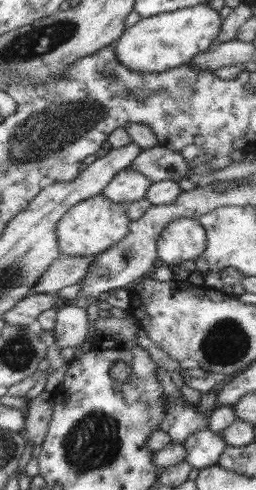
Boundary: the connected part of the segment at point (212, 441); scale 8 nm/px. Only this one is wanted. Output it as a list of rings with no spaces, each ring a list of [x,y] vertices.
[[[209,427],[190,434],[183,444],[187,448],[187,459],[185,460],[197,469],[219,464],[221,455],[229,447],[229,442],[225,440],[224,436],[217,434]]]

